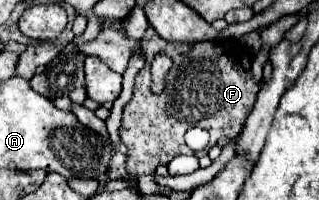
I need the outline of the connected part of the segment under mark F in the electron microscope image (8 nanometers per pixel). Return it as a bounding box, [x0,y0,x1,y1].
[119,27,263,175]

